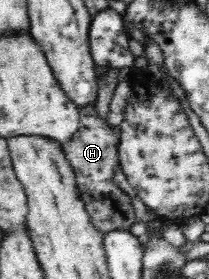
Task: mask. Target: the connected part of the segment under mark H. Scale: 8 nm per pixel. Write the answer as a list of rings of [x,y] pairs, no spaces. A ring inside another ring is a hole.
[[[96,101],[82,105],[79,113],[80,128],[70,136],[63,150],[76,171],[76,182],[82,200],[86,203],[94,226],[103,234],[116,229],[128,229],[139,220],[132,205],[132,195],[114,183],[116,170],[121,170],[119,147],[122,129],[120,125],[110,125],[108,118],[102,118],[98,114]]]

